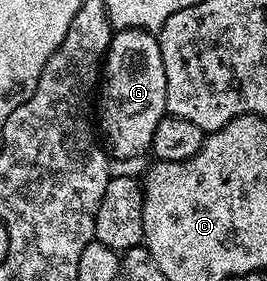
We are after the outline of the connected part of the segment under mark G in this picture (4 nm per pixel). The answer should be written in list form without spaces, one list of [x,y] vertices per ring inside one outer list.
[[[145,28],[115,31],[100,76],[102,81],[96,92],[96,124],[109,155],[115,160],[143,155],[150,147],[152,134],[156,134],[156,126],[160,126],[163,116],[167,115],[164,58],[160,58],[157,35]]]

